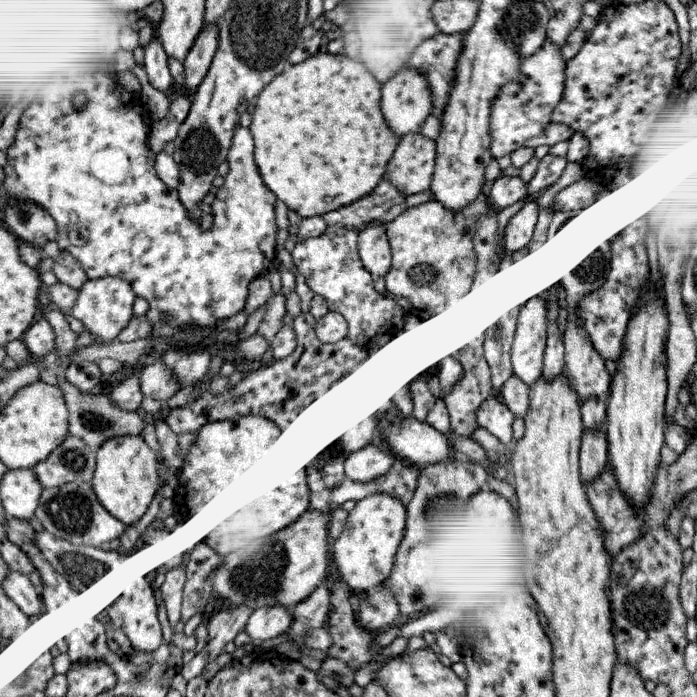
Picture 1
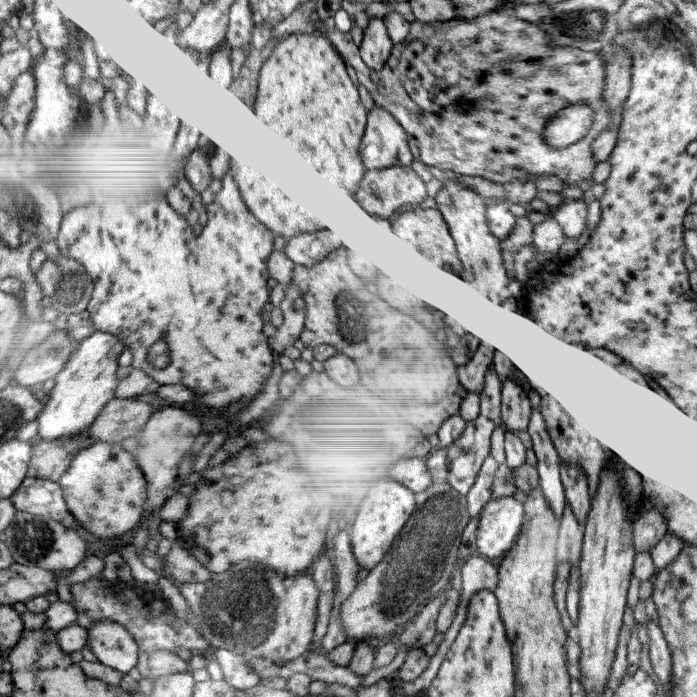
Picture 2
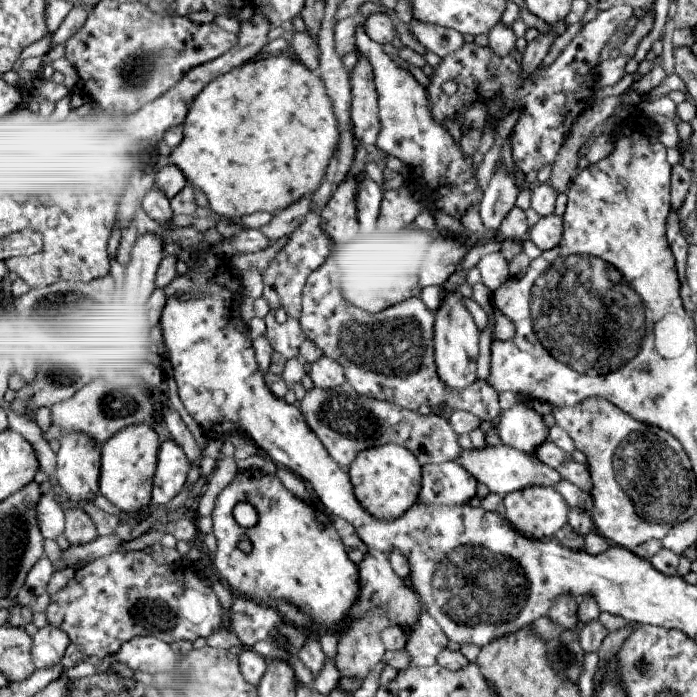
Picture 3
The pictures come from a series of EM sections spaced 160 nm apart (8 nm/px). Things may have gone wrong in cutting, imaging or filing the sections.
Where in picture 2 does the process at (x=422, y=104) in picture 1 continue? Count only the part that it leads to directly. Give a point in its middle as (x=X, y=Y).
(x=385, y=141)

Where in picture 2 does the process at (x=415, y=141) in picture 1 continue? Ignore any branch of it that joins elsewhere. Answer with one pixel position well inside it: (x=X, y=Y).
(x=380, y=192)

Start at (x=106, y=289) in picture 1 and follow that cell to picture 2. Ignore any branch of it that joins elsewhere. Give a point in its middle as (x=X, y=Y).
(x=83, y=390)

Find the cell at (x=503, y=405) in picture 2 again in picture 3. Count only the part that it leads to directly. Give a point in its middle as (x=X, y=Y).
(x=519, y=426)

